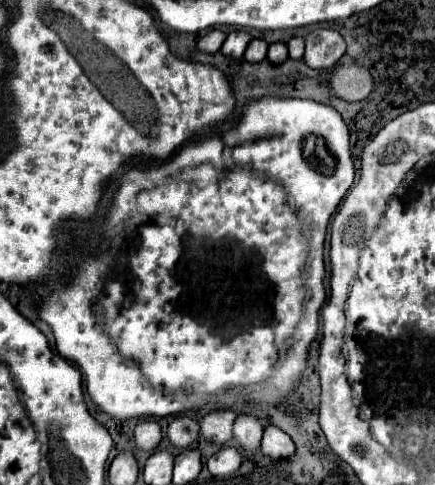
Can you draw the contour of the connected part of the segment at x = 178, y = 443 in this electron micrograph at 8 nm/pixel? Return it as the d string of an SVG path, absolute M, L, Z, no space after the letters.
M173 418L167 430L171 446L177 450L187 450L199 436L199 424L193 418Z

